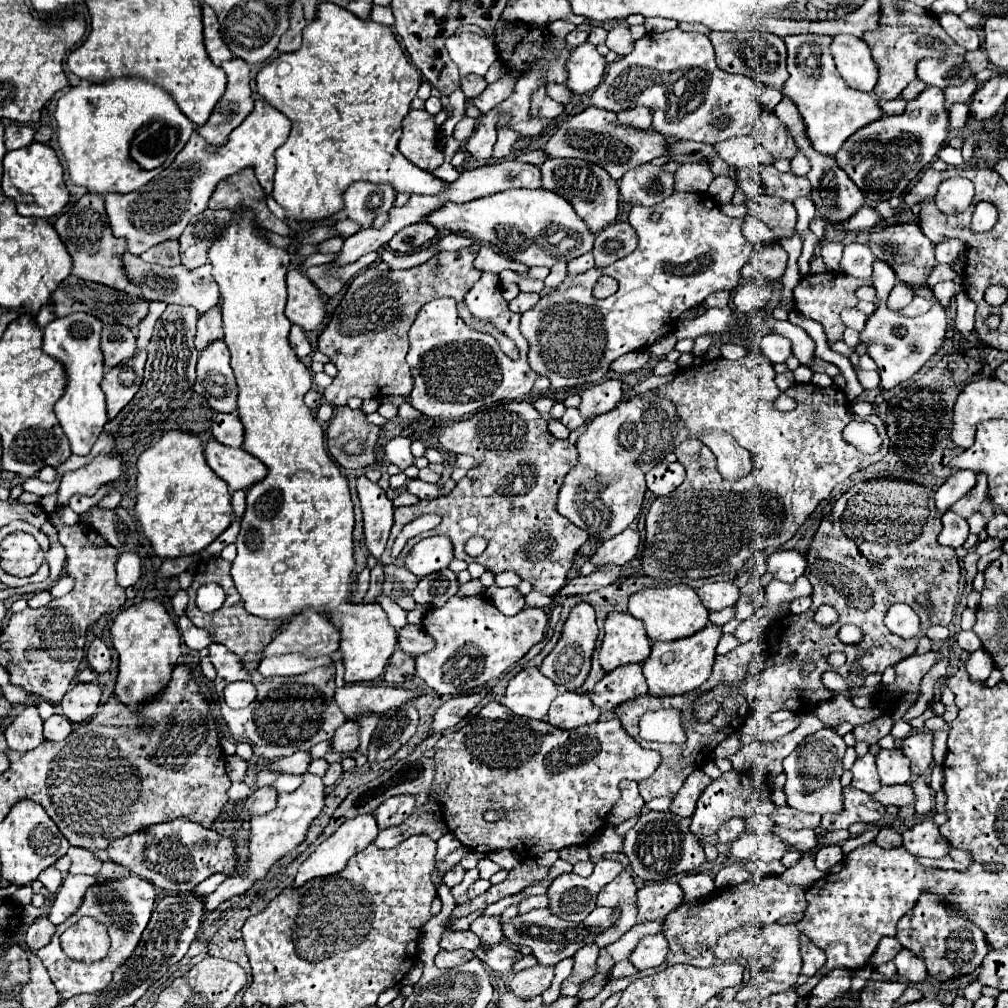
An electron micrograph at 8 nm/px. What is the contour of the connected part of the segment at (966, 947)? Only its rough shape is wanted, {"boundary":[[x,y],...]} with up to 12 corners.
{"boundary":[[924,892],[896,938],[938,982],[972,974],[982,930]]}

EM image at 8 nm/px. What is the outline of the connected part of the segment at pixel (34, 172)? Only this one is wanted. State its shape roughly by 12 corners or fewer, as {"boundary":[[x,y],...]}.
{"boundary":[[48,144],[6,154],[2,190],[22,216],[50,218],[70,200]]}

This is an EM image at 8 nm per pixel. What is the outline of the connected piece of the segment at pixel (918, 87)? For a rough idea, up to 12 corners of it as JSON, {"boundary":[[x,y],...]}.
{"boundary":[[912,80],[902,92],[904,100],[914,100],[926,88],[922,80]]}

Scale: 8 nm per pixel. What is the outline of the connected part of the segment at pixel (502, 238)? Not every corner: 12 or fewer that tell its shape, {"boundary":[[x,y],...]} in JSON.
{"boundary":[[544,188],[446,204],[426,222],[508,250],[570,262],[596,234]]}

